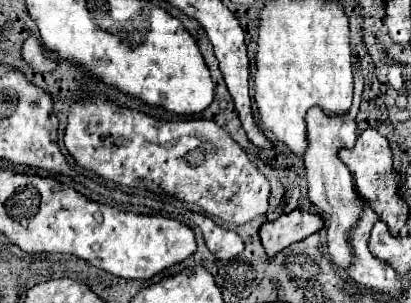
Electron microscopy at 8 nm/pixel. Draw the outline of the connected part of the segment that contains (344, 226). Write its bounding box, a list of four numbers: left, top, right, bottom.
[304,73,362,271]

